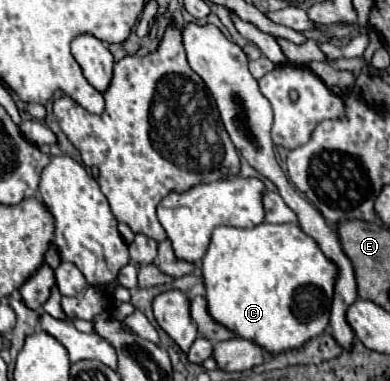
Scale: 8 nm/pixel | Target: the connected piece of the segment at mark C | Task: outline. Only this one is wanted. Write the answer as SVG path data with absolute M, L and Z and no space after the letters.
M259 224L255 228L219 226L207 254L203 256L203 282L209 316L243 340L255 342L271 354L301 350L313 336L319 336L329 324L329 308L337 268L323 252L297 228L297 224Z

